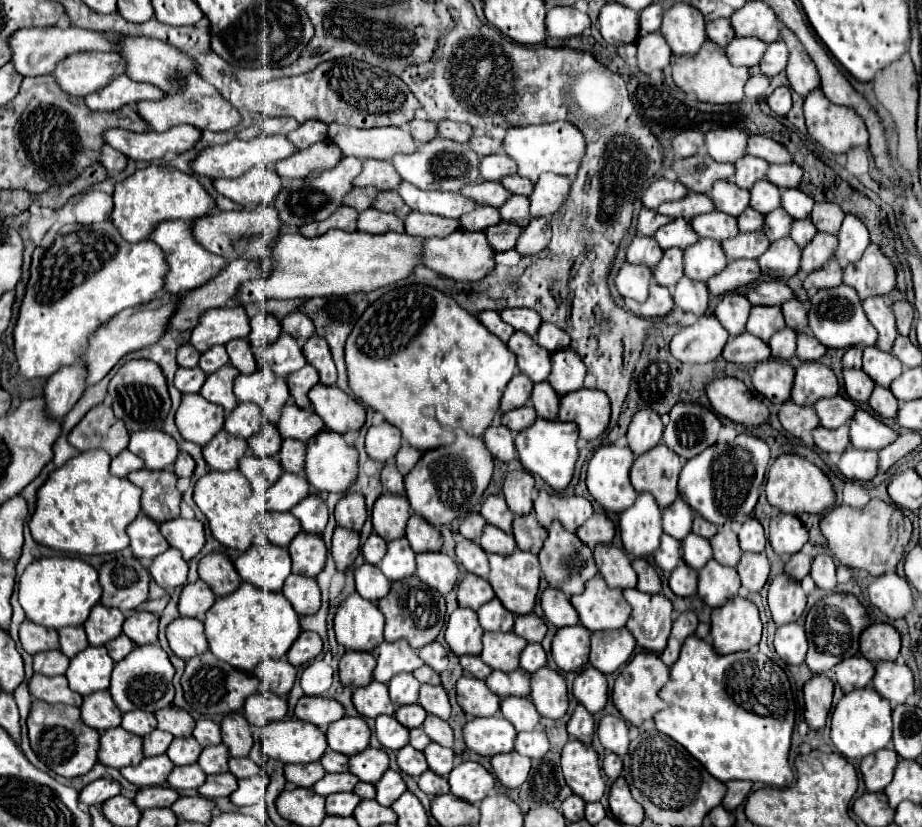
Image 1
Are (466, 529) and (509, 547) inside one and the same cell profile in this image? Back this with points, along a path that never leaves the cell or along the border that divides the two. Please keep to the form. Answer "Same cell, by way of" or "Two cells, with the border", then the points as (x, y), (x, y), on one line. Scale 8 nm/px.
Two cells, with the border (479, 542), (480, 538), (483, 536), (485, 525), (488, 524)

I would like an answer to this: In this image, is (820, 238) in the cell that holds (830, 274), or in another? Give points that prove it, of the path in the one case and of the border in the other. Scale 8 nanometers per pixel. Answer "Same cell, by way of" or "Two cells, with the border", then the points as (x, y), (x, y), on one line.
Two cells, with the border (803, 277), (806, 277), (807, 275), (809, 275), (809, 273), (814, 273), (815, 271), (822, 269), (826, 264), (830, 264), (830, 262), (835, 259)

